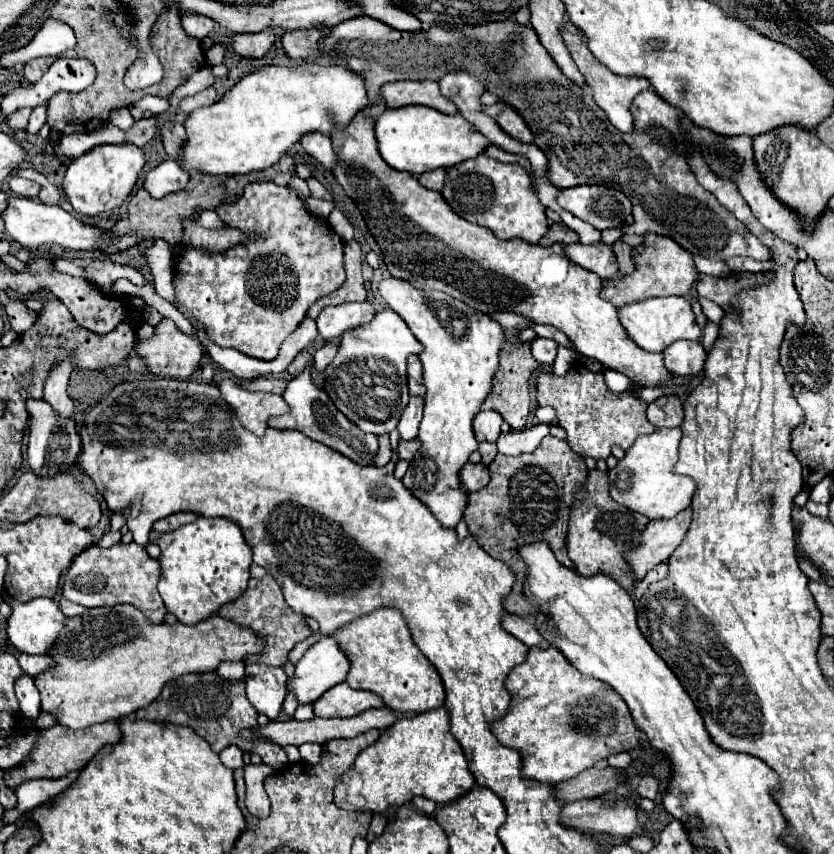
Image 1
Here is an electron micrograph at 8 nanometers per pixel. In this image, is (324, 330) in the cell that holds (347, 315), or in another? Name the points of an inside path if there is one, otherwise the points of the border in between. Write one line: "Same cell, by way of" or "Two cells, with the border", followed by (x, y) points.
Same cell, by way of (335, 327)

